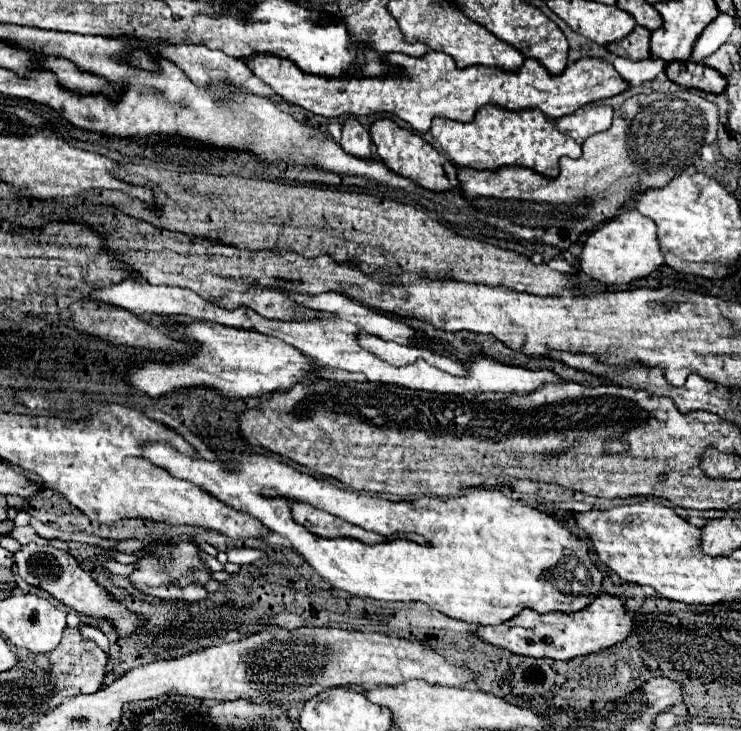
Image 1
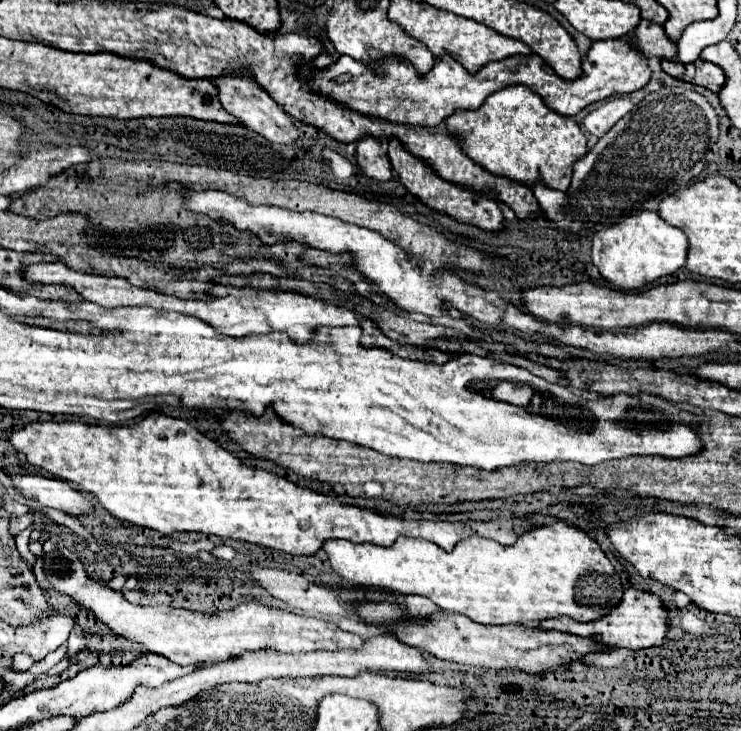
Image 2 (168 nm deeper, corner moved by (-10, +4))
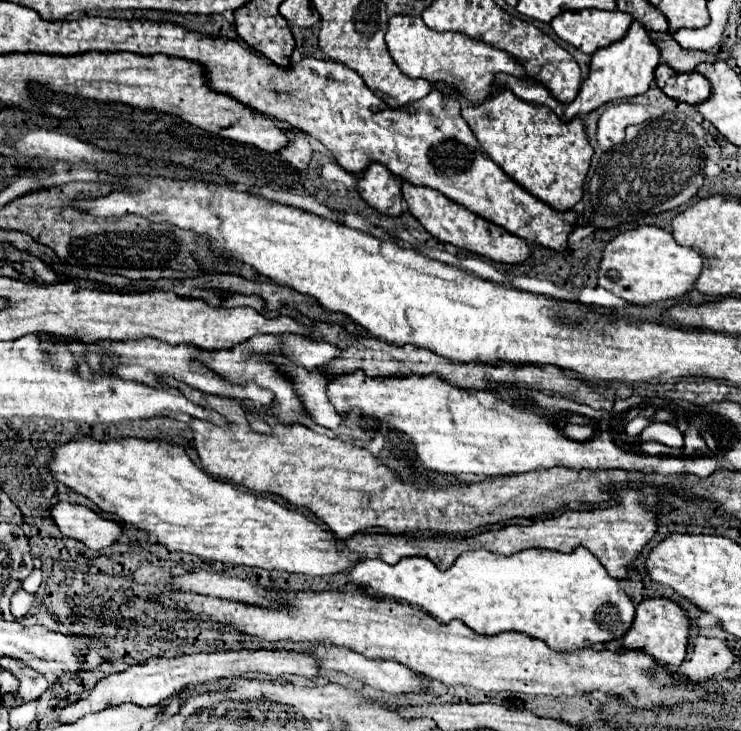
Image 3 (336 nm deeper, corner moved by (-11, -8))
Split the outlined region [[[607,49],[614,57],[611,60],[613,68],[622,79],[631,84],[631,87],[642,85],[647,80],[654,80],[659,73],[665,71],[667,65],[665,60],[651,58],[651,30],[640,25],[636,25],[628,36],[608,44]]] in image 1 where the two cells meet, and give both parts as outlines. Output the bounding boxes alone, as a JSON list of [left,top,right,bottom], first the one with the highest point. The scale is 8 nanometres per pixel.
[[607,25,651,61],[611,57,667,87]]

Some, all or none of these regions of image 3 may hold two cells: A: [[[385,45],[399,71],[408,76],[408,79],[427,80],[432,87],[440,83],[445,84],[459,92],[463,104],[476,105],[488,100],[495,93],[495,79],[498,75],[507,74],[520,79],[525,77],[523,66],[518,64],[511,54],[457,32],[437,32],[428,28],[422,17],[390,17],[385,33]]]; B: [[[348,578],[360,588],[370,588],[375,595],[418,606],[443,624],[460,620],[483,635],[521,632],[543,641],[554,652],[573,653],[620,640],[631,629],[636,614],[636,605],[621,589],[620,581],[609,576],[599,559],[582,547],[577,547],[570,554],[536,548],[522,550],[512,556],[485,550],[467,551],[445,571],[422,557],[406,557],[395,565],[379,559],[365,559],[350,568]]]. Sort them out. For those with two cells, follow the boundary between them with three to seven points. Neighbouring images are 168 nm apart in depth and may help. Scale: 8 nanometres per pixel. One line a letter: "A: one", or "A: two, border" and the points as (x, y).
A: one
B: one

